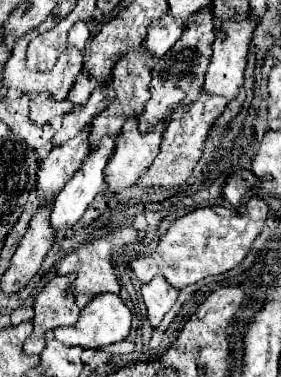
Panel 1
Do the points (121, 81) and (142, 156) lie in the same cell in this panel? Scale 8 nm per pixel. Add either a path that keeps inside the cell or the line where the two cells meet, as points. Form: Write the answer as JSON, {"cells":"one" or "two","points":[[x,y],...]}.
{"cells":"two","points":[[115,140],[118,140],[121,137],[121,128],[124,128],[124,125],[130,119],[138,117]]}

